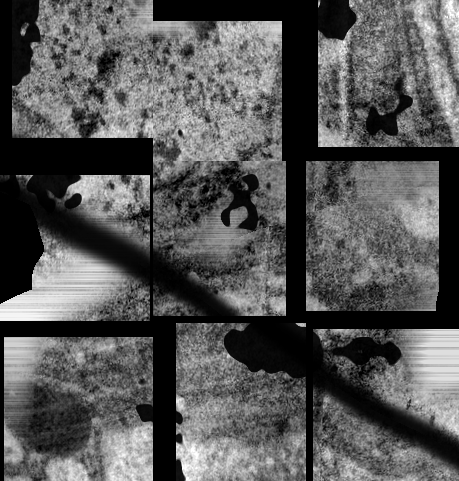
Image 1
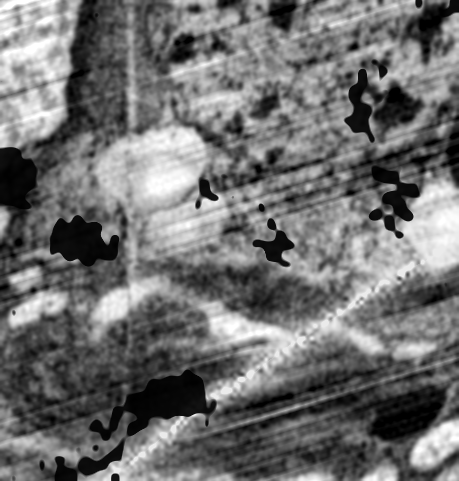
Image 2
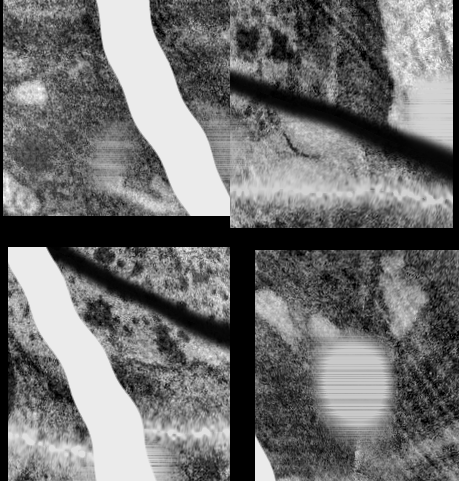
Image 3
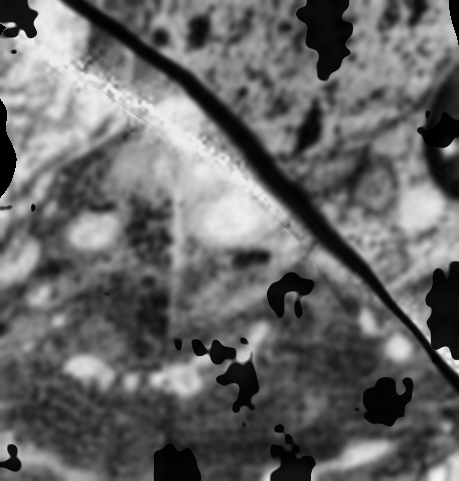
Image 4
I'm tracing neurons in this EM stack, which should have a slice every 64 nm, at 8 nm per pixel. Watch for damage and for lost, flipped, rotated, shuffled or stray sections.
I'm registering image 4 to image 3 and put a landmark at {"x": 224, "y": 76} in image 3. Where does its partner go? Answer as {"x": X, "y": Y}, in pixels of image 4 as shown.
{"x": 283, "y": 365}

